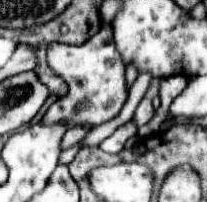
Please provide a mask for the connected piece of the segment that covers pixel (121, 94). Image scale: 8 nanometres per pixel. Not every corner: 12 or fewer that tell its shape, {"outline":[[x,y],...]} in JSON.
{"outline":[[111,25],[79,47],[49,45],[69,91],[45,125],[97,127],[127,101]]}

